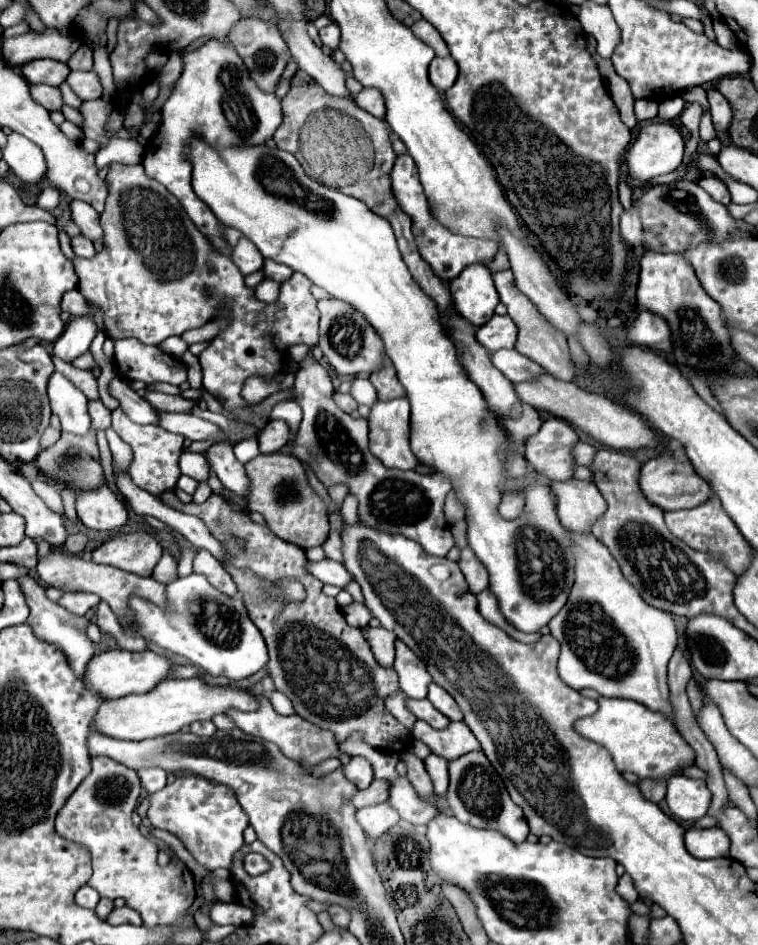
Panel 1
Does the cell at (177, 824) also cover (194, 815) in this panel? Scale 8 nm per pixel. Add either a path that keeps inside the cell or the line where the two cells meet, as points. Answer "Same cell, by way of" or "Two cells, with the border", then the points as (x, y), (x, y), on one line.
Same cell, by way of (185, 817)

